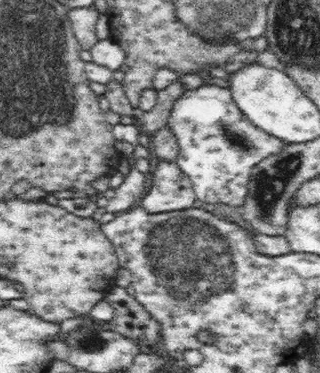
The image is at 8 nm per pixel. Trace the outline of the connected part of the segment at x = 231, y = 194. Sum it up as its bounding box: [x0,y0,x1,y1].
[168,84,287,206]

